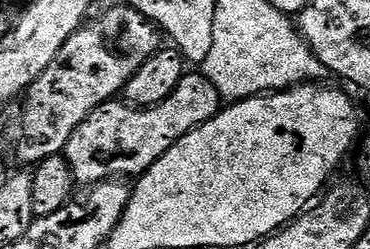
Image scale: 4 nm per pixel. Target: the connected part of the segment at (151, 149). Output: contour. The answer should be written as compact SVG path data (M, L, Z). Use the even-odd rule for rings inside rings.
M188 73L178 85L178 89L174 89L174 93L170 93L170 97L166 97L155 107L134 107L127 101L109 101L98 105L92 110L90 117L86 117L86 121L82 121L82 125L78 125L78 129L74 129L74 137L70 137L62 154L64 160L68 162L69 169L72 170L73 180L79 186L81 183L81 188L84 189L94 187L97 183L128 177L124 175L139 177L145 171L149 171L175 143L182 141L182 137L186 137L186 133L190 133L194 128L201 127L206 121L210 121L221 109L222 100L218 89L214 89L214 85L210 85L208 78L203 73L196 73L196 75Z

